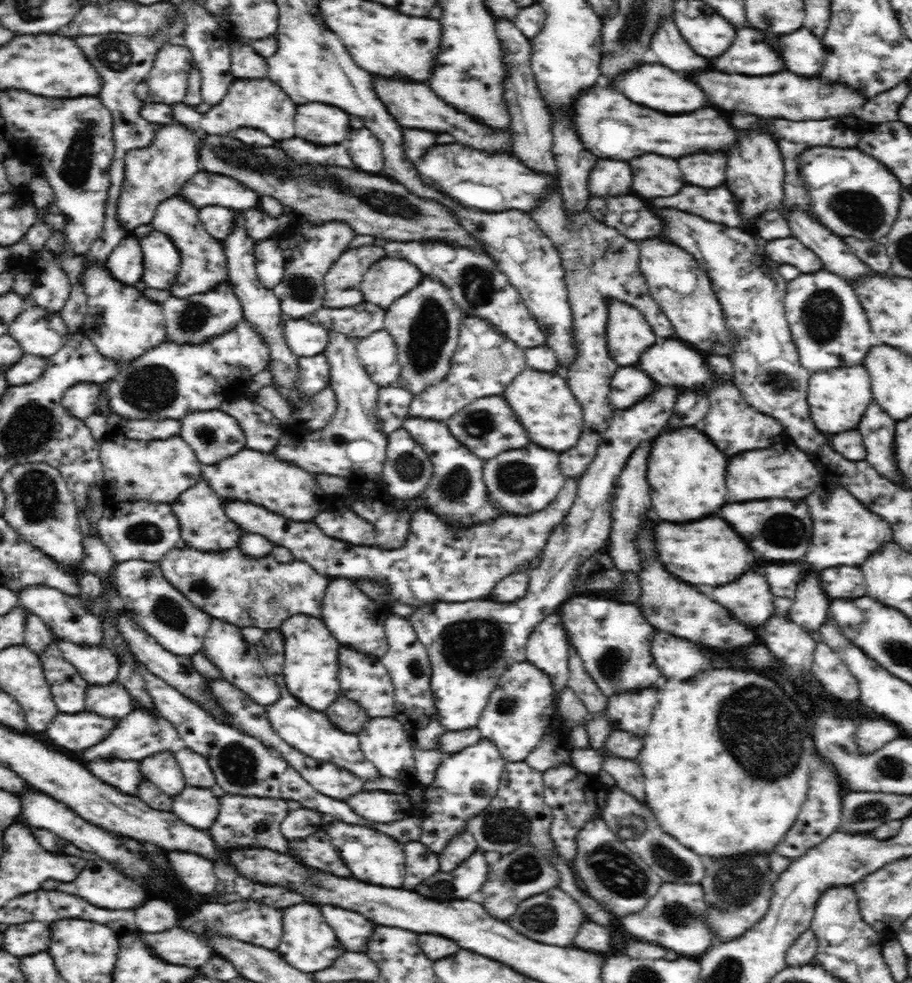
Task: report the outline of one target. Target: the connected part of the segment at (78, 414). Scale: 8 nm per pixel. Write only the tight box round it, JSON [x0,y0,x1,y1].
[61,383,100,420]

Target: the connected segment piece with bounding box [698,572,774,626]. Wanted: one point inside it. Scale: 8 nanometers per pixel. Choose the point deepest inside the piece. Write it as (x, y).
(750, 599)

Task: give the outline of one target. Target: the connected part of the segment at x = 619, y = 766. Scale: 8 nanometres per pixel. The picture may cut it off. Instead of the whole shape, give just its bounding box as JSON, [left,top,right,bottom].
[603,756,646,805]

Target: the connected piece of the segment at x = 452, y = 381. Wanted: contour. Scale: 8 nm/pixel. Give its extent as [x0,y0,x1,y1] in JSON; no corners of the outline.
[406,317,528,422]

